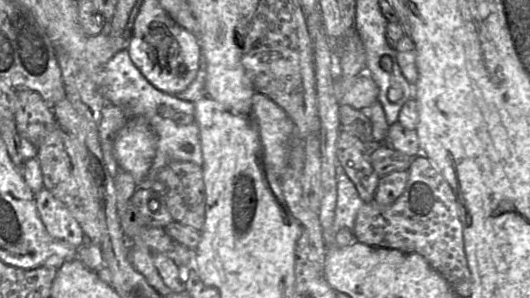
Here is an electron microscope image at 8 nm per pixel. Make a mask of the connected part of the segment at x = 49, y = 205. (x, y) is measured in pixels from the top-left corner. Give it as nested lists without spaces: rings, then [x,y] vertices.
[[[45,187],[36,195],[36,203],[38,214],[50,236],[77,249],[86,244],[84,232],[78,221],[66,205]]]

